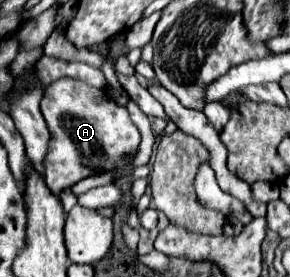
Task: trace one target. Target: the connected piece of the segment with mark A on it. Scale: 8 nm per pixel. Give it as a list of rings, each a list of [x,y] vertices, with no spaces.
[[[60,78],[46,88],[40,110],[52,134],[50,150],[44,162],[44,180],[52,194],[60,194],[62,190],[72,188],[76,182],[94,174],[116,170],[114,180],[118,180],[132,172],[132,158],[126,160],[122,168],[118,168],[118,162],[138,150],[140,132],[130,120],[126,106],[116,104],[104,88],[88,86],[76,78]]]

